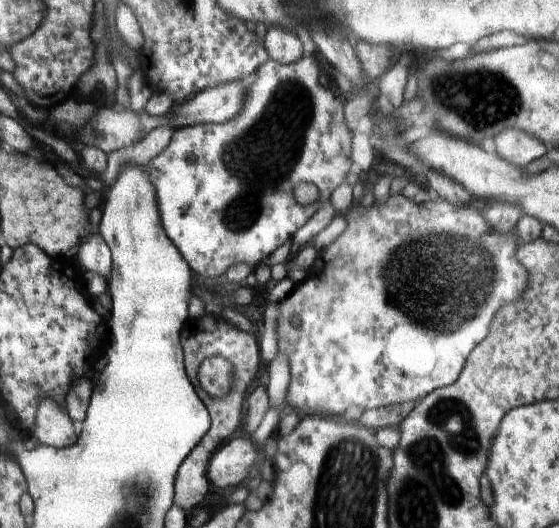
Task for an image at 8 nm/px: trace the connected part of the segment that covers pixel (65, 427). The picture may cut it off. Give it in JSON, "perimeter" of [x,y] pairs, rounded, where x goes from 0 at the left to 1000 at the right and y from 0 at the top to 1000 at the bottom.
{"perimeter":[[[81,756],[73,763],[61,828],[75,843],[102,848],[136,843],[145,830],[120,775],[95,756]]]}

